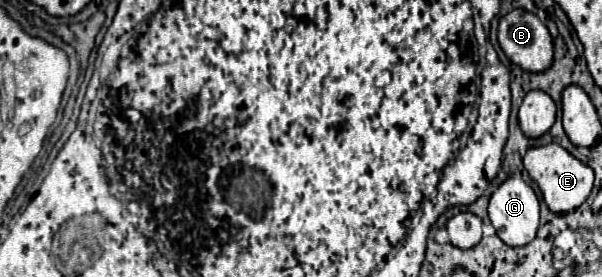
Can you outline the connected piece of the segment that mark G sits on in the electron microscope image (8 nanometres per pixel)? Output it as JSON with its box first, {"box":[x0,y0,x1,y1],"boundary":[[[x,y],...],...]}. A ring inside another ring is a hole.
{"box":[488,176,538,248],"boundary":[[[510,176],[490,198],[490,206],[488,206],[488,214],[490,214],[490,222],[496,228],[498,238],[512,246],[512,248],[520,248],[530,244],[536,238],[536,230],[538,230],[538,198],[536,192],[518,176]]]}

